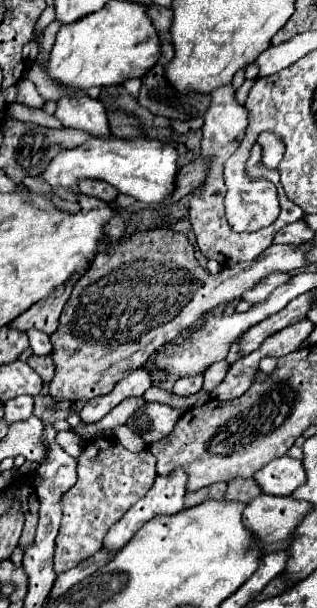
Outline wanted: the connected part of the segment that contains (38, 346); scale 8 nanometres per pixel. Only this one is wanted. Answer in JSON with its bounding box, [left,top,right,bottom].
[27,329,51,355]

